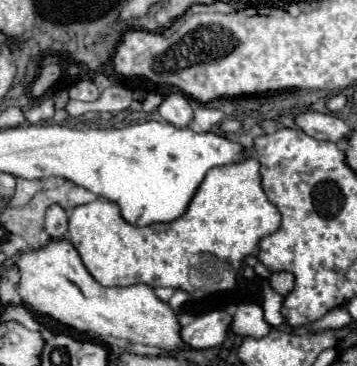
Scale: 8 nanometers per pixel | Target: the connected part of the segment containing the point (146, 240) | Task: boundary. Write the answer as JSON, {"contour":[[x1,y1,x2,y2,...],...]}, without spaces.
{"contour":[[247,158,241,164,229,164,211,168,199,186,197,194,193,196,187,212,169,222,169,224,151,224,145,228,127,224,119,208,113,202,97,198,95,202,77,206,69,216,69,242,77,248,85,268,101,286,133,286,133,284,147,284,151,288,173,286,181,288,189,294,203,292,203,294,217,294,229,292,237,286,237,276,241,274,241,266,245,256,255,254,259,240,267,234,273,234,279,228,281,216,277,208,267,200,261,188,261,174,257,158]]}

